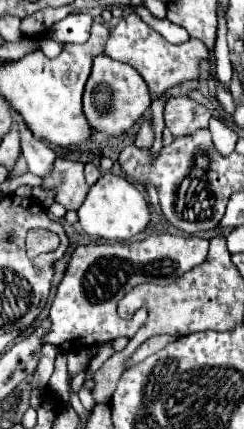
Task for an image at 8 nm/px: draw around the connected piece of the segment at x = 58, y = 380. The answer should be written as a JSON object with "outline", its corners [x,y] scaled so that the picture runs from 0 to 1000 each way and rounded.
{"outline":[[[242,818],[234,837],[225,837],[225,865],[201,883],[201,907],[250,930],[250,935],[283,935],[275,921],[275,828],[258,818]]]}

